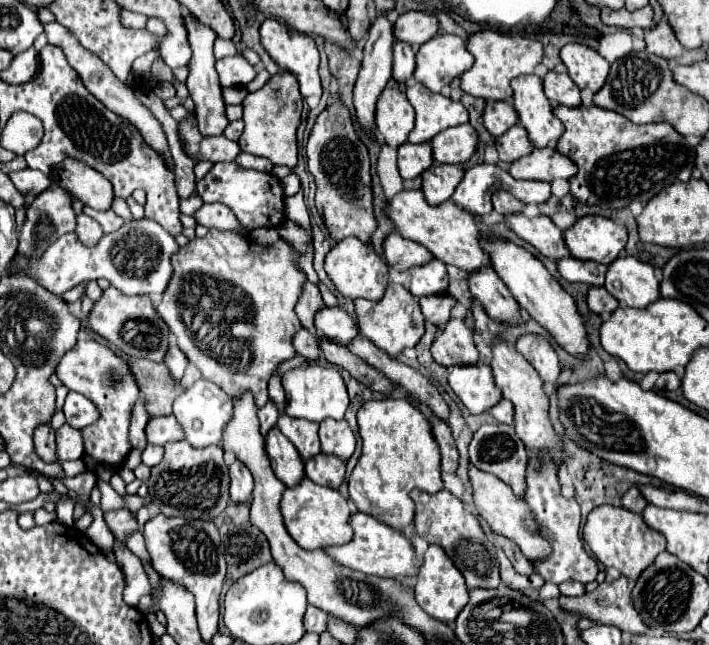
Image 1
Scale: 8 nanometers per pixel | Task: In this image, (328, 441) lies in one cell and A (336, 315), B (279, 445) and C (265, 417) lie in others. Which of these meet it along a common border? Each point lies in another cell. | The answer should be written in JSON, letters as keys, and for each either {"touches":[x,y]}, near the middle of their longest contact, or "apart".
{"A":"apart","B":"apart","C":"apart"}

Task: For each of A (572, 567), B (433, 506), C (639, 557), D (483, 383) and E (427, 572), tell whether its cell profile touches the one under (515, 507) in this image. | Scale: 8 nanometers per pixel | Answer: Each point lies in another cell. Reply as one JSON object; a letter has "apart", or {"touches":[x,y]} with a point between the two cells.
{"A":{"touches":[538,531]},"B":{"touches":[478,516]},"C":"apart","D":"apart","E":"apart"}

